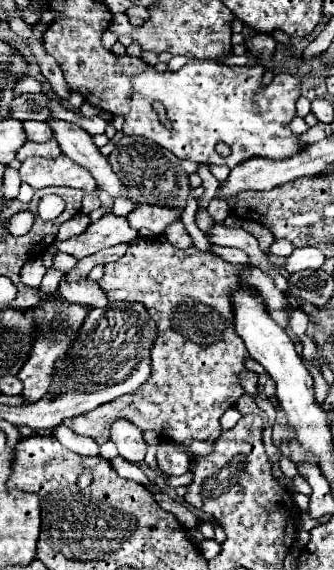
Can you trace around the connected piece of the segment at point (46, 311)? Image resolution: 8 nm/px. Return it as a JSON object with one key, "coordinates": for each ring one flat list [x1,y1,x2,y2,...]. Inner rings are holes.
{"coordinates":[[55,299,55,301,47,301,41,307,37,307,35,313,37,313,37,341,33,343,31,357,27,359,25,367,17,375,23,383,21,397,23,397,25,405,37,403,45,395,45,391,49,389,49,371,53,371,53,359,61,357,69,349,69,343,73,343,73,339,77,335,75,331,79,331,89,309,81,307,81,305,73,305,65,299,61,299,61,301]]}

